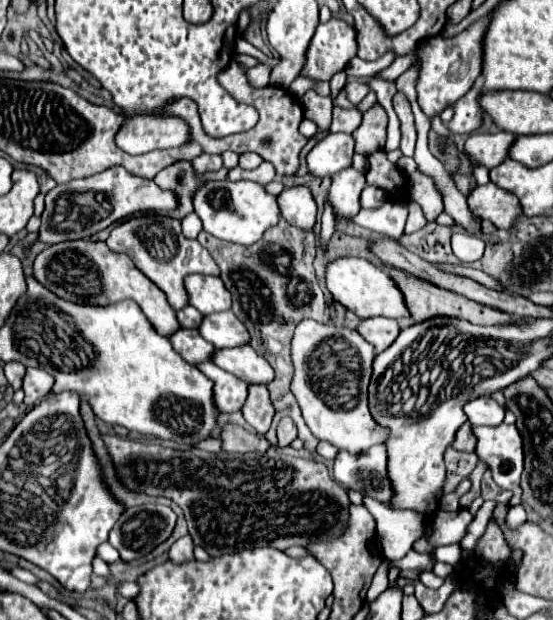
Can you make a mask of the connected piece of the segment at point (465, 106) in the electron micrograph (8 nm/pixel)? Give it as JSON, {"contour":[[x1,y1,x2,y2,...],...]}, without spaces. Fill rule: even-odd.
{"contour":[[472,88,464,98,460,98,454,104,454,118,448,124,452,134,464,134,464,132,474,132,482,124,482,108,478,104,482,90]]}

